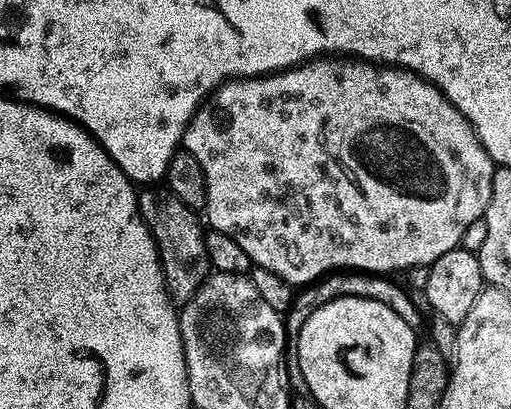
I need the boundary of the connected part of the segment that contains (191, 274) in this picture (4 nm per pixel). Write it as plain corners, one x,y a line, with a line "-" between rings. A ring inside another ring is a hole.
167,188
142,189
137,196
137,207
147,228
153,233
153,239
161,257
161,267
169,297
177,304
190,302
197,289
204,284
211,273
205,243
207,230
198,211
183,204
183,200
176,198

